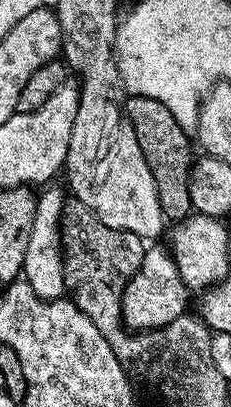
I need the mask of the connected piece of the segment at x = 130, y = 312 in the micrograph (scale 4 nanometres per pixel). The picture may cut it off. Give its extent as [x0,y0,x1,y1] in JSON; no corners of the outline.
[121,248,191,331]

